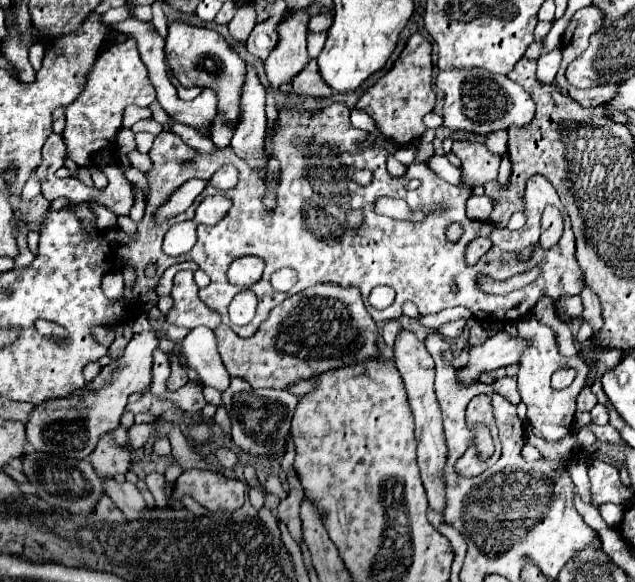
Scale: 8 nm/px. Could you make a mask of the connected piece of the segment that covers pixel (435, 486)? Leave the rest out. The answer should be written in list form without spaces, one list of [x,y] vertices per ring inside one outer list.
[[[403,330],[395,342],[395,366],[401,372],[401,378],[407,388],[409,404],[415,418],[415,438],[417,438],[417,464],[421,468],[423,486],[427,490],[429,506],[437,512],[443,512],[445,508],[445,484],[443,484],[443,466],[445,466],[445,438],[443,438],[443,422],[441,422],[441,410],[433,392],[433,376],[435,376],[435,364],[429,356],[425,344],[415,338],[413,332]]]

